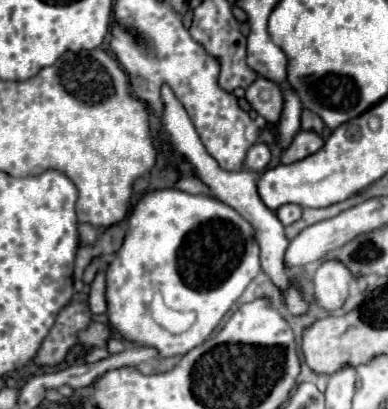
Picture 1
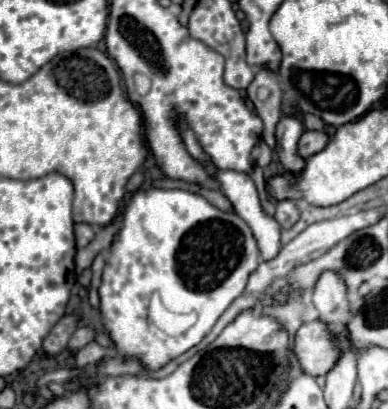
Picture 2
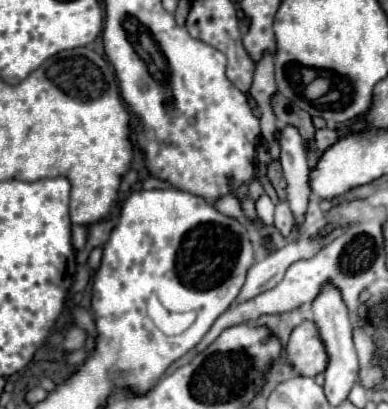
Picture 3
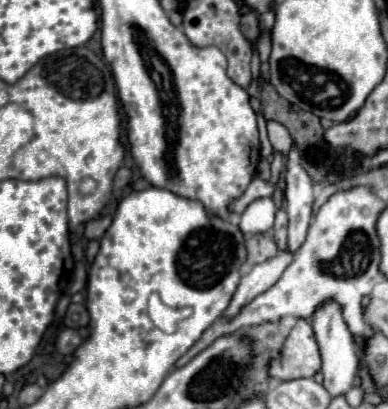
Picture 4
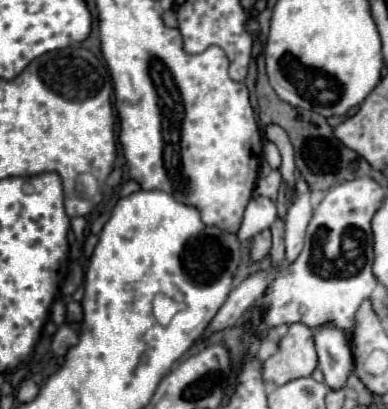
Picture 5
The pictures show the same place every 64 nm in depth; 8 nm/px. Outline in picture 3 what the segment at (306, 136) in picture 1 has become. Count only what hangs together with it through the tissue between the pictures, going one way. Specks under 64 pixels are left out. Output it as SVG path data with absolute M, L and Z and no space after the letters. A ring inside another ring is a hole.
M324 128L324 130L316 130L316 136L312 142L306 144L306 148L314 148L314 150L326 150L328 146L332 146L338 138L340 138L340 130L332 130L332 128Z

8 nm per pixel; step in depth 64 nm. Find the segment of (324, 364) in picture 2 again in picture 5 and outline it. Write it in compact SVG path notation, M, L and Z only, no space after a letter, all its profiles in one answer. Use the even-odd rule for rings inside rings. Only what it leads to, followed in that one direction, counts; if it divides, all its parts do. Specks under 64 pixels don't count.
M292 324L282 338L278 352L264 362L262 376L276 384L286 384L296 378L312 376L318 366L318 354L312 342L312 330L306 324Z

